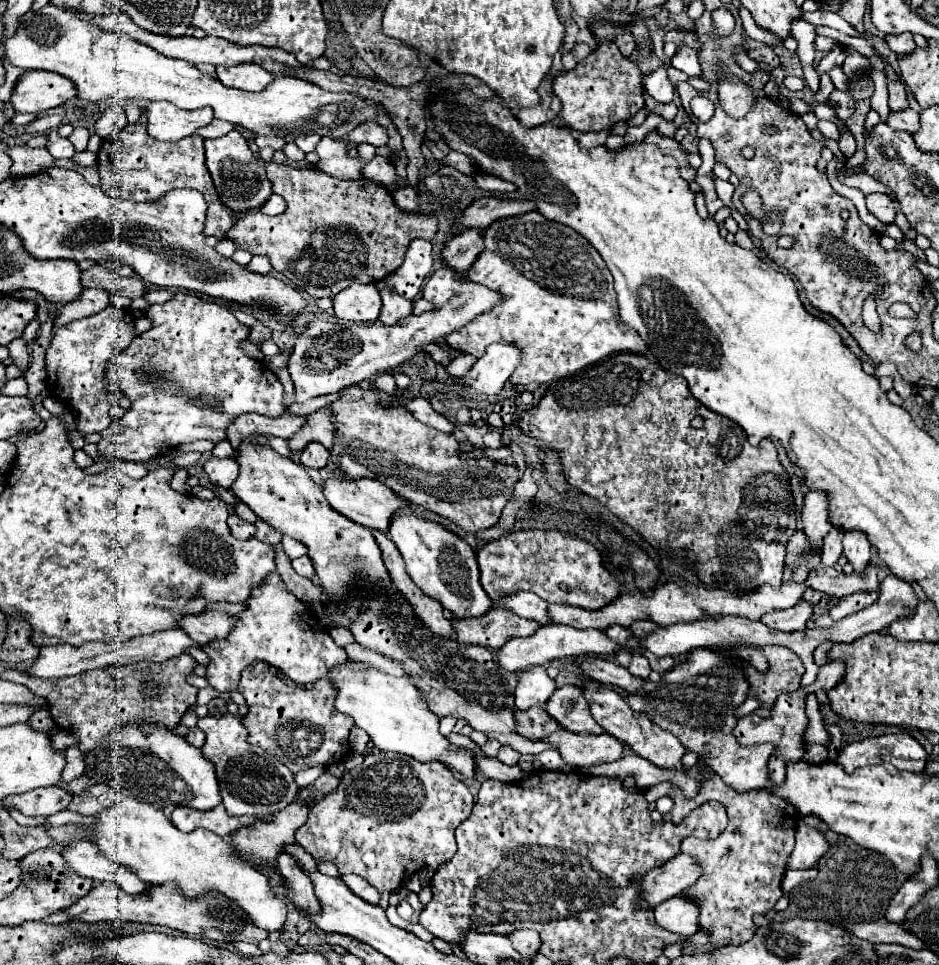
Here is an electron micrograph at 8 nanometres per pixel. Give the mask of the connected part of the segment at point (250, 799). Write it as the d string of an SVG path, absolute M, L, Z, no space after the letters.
M222 713L220 717L206 715L198 719L198 727L206 733L202 755L216 767L220 797L228 815L242 817L276 813L296 799L298 785L294 783L290 769L264 749L254 749L246 743L246 729L240 723L240 717L232 713Z

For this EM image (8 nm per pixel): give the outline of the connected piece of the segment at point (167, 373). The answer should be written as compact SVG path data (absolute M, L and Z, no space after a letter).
M176 293L174 299L162 305L152 305L146 317L154 321L154 327L148 333L138 335L124 351L118 353L118 357L108 363L106 379L110 381L112 389L118 389L120 381L142 379L150 383L152 393L134 399L132 409L126 411L124 419L110 423L100 433L100 455L138 463L150 457L166 455L170 449L198 439L220 443L226 439L226 427L230 425L230 421L234 421L234 417L242 413L252 411L264 417L280 417L286 411L282 383L262 361L250 359L240 349L240 341L250 335L250 329L242 325L226 307L212 301L202 301L198 295Z

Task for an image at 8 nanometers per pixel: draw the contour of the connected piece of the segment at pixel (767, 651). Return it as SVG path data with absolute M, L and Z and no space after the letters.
M760 647L760 651L768 657L770 669L766 673L758 673L750 665L744 665L744 673L756 699L764 705L772 705L778 695L792 693L800 687L804 667L800 657L786 647Z

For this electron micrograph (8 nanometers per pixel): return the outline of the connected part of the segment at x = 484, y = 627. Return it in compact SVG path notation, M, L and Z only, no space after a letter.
M500 607L500 609L490 609L490 613L478 619L468 619L468 621L452 619L452 627L454 627L454 637L458 637L462 645L484 645L488 649L500 649L510 637L528 637L530 633L536 633L540 625L536 621L522 619L516 613L510 613L510 609Z

